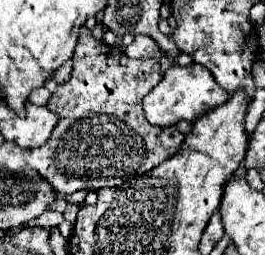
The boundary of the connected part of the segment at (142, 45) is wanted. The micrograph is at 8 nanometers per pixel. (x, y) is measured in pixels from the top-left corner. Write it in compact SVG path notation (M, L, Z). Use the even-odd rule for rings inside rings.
M135 36L135 40L123 52L129 58L163 58L163 52L159 50L157 42L153 42L149 36Z

